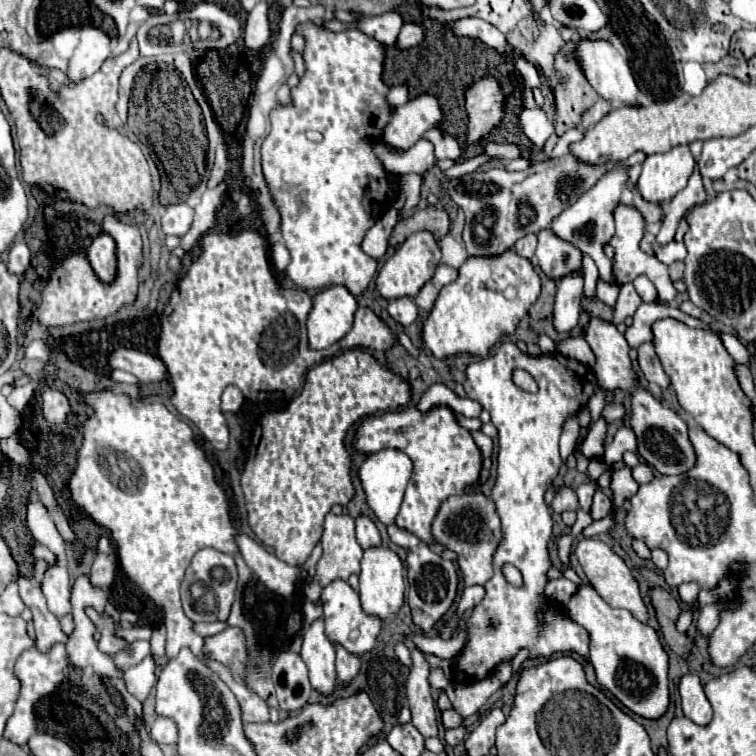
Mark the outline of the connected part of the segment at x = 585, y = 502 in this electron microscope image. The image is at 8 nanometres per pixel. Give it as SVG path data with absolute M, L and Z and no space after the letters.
M593 479L587 481L587 483L583 483L583 485L579 485L575 489L577 499L579 499L579 509L583 509L583 511L589 511L591 509L591 499L593 499L593 493L595 491L597 491L597 483Z

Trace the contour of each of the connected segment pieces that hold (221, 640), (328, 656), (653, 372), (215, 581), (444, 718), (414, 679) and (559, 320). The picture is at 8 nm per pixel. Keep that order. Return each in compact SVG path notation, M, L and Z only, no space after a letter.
M225 629L215 637L207 637L207 653L217 661L225 663L235 675L241 675L245 669L247 649L243 645L243 637L239 637L239 629Z
M323 619L305 627L302 637L301 657L309 667L311 685L321 695L333 695L337 675L335 675L335 647L323 633Z
M643 343L639 347L639 367L641 367L641 371L649 383L657 383L659 387L669 385L669 377L661 369L661 363L657 359L653 343Z
M201 549L187 573L185 579L181 583L181 603L183 603L183 611L191 621L203 621L203 623L213 623L213 621L225 621L231 605L233 605L233 597L235 597L235 589L237 589L237 567L231 555L225 555L221 551L215 549Z
M447 709L447 711L441 711L441 723L443 723L445 729L459 727L463 723L463 717L459 715L457 709Z
M413 649L411 651L411 673L407 677L407 703L411 709L411 723L417 727L417 731L423 737L437 737L437 709L435 701L431 697L431 685L427 681L429 677L429 663L423 655L423 651Z
M573 273L563 281L557 281L557 297L553 309L553 327L557 333L569 333L579 323L583 297L583 277Z

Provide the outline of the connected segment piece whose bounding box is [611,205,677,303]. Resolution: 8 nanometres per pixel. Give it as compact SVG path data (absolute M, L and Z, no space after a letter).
M619 205L619 209L615 209L615 237L611 239L611 247L615 249L615 259L613 259L613 275L619 283L629 283L633 281L635 277L639 275L647 275L653 285L657 287L657 293L659 293L659 301L661 303L671 303L673 297L677 295L671 279L669 279L669 271L667 271L667 265L663 265L657 257L649 257L647 253L643 253L639 249L639 241L645 233L645 221L641 217L641 213L633 207L627 207L627 205Z

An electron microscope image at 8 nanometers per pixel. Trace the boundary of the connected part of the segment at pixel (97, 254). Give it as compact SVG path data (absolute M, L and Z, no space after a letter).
M101 233L99 237L95 237L87 249L87 257L89 257L89 263L95 271L95 275L104 283L112 282L117 273L116 263L116 245L115 241Z

